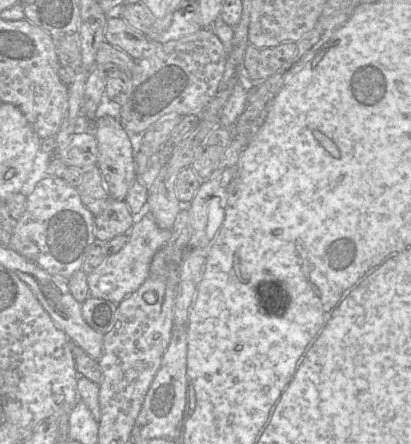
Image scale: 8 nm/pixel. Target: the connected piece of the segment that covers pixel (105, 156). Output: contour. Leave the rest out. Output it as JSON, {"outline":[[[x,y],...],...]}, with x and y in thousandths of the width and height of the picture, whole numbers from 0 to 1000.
{"outline":[[[270,259],[231,266],[221,295],[236,318],[236,374],[246,387],[263,441],[277,450],[302,450],[314,423],[331,405],[326,360],[328,309],[311,304],[292,273]]]}

